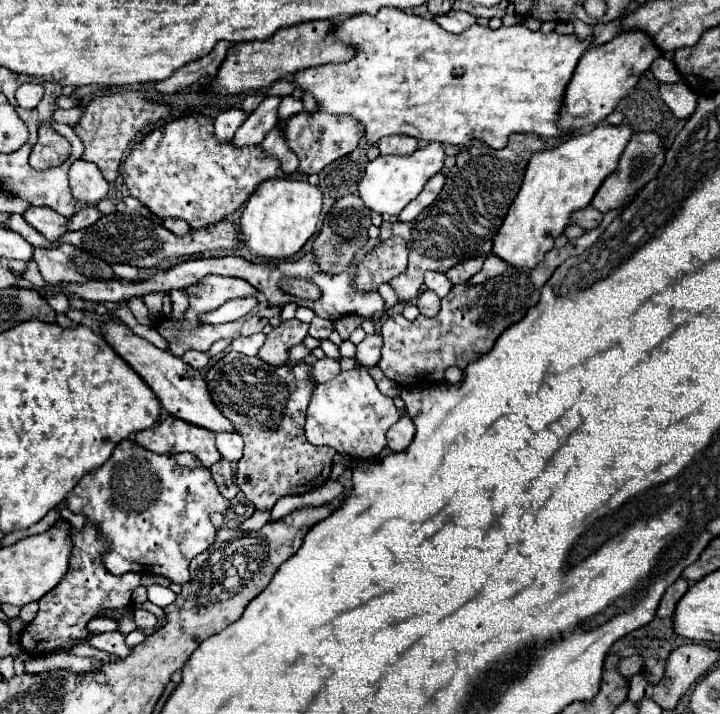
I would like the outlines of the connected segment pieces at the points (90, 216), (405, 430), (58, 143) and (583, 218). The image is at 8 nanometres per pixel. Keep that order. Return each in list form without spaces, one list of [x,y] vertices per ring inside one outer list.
[[[85,206],[73,218],[69,218],[67,228],[69,230],[81,230],[81,228],[87,228],[87,226],[95,224],[99,218],[101,218],[101,212],[97,210],[97,206]]]
[[[403,414],[399,418],[399,422],[389,428],[389,432],[387,432],[387,446],[393,452],[403,452],[411,444],[413,436],[415,436],[415,424],[413,424],[413,420],[407,414]]]
[[[45,122],[39,126],[39,138],[31,150],[29,164],[35,170],[47,170],[63,164],[69,158],[69,142],[53,132],[53,128]]]
[[[587,206],[583,210],[577,210],[573,216],[571,216],[571,224],[577,224],[585,230],[591,230],[591,228],[597,228],[597,224],[603,220],[603,214],[599,214],[593,206]]]

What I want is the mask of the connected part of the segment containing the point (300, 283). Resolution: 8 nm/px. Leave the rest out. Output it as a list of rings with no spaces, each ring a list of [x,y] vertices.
[[[285,278],[279,282],[279,288],[283,288],[283,292],[297,296],[297,298],[305,298],[305,300],[319,300],[321,292],[315,284],[311,284],[309,280],[299,280],[299,278]]]

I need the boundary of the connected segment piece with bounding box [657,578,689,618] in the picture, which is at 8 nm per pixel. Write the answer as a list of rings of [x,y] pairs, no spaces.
[[[679,578],[677,582],[673,582],[673,584],[665,590],[665,594],[663,594],[661,602],[659,602],[657,616],[659,616],[659,618],[671,618],[673,612],[675,612],[677,602],[679,602],[679,598],[687,592],[687,588],[689,588],[689,582],[687,582],[685,578]]]

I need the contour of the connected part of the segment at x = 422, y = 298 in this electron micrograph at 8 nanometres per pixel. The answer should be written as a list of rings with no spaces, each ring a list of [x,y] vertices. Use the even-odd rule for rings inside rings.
[[[425,290],[425,292],[421,292],[421,294],[419,294],[419,298],[417,298],[417,308],[421,310],[421,314],[423,314],[423,316],[433,318],[433,316],[437,316],[437,314],[439,314],[441,298],[439,298],[439,296],[435,296],[435,292]]]

